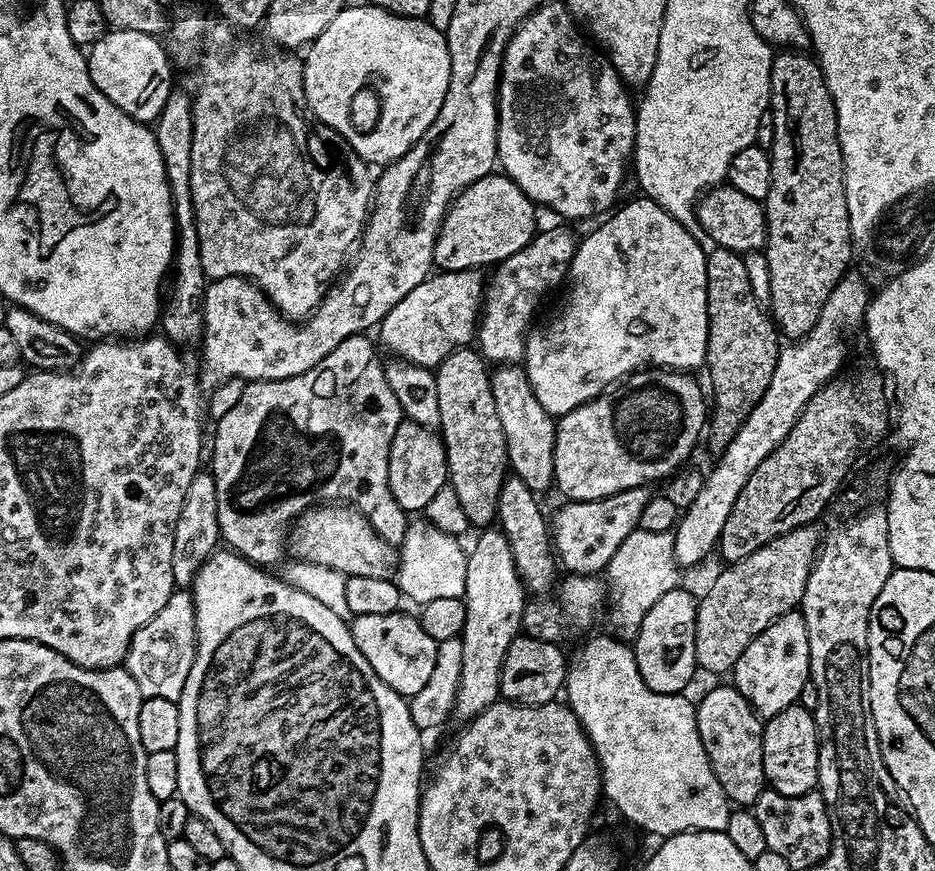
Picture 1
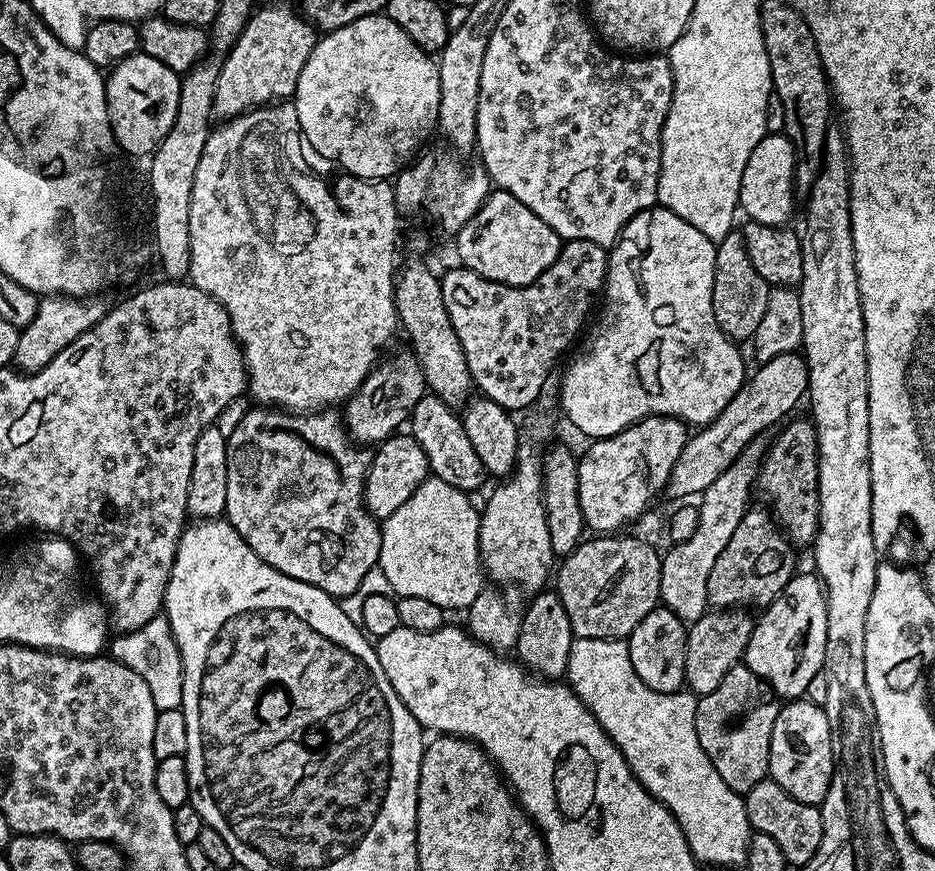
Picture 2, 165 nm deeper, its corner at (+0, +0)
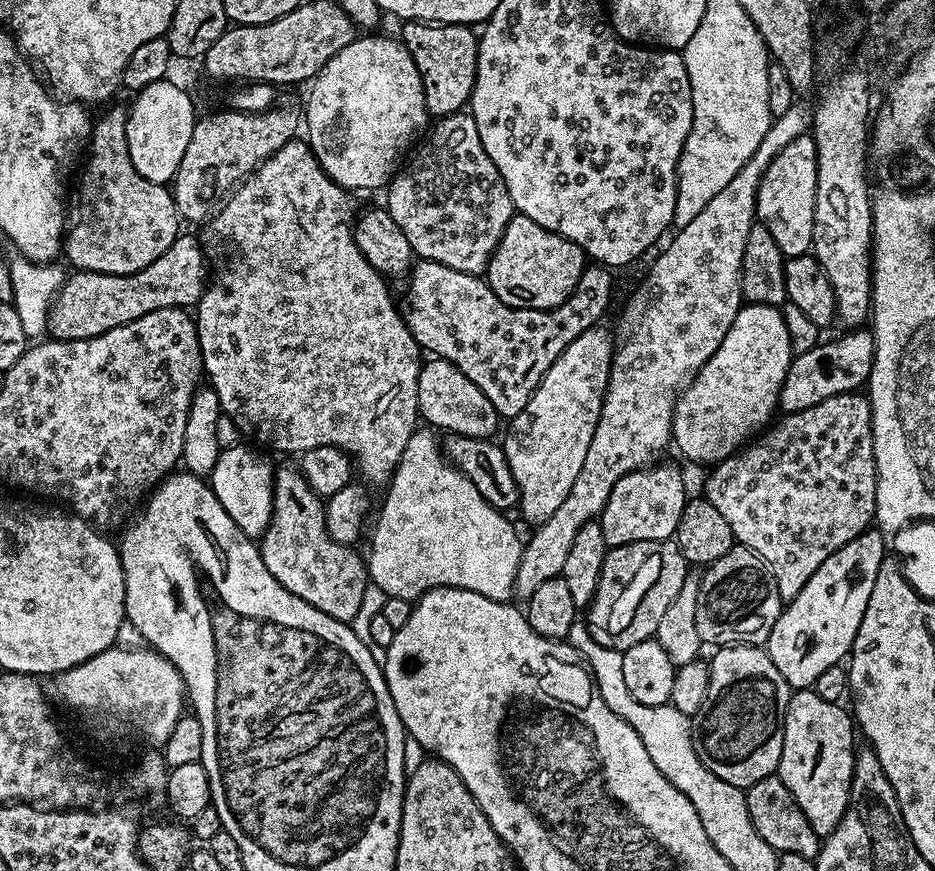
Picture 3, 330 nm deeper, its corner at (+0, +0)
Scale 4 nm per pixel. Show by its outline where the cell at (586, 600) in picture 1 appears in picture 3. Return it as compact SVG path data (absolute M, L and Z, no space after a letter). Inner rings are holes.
M675 539L630 542L626 546L609 548L602 562L602 574L586 608L588 611L586 623L594 642L623 653L630 646L638 646L638 642L653 639L658 630L658 622L664 617L674 598L678 596L678 590L682 589L682 584L689 573L689 562L680 552Z

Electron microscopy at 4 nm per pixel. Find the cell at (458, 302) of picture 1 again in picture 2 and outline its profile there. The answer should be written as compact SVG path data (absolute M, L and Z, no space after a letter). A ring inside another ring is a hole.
M411 351L385 355L360 389L349 396L342 408L342 423L349 437L360 446L376 446L409 423L414 406L426 395L424 375ZM344 411L344 412L343 412Z

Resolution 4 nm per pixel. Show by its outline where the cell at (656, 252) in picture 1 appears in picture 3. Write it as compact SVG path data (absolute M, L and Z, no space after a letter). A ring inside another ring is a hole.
M745 303L734 318L734 326L726 330L722 346L718 346L715 354L701 366L695 380L681 391L677 399L676 413L672 416L672 435L681 454L696 464L715 466L733 455L749 437L759 433L773 419L772 411L777 411L782 382L792 365L793 355L783 311L774 310L770 304Z

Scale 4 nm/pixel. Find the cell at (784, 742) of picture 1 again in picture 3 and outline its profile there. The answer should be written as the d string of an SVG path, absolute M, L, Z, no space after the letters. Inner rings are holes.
M796 690L784 719L778 775L782 782L786 782L790 794L794 794L798 806L802 806L802 814L806 814L810 826L814 826L821 838L829 836L838 822L842 822L842 814L846 814L848 809L848 795L852 792L858 741L853 717L844 707L843 703L818 698L815 690Z

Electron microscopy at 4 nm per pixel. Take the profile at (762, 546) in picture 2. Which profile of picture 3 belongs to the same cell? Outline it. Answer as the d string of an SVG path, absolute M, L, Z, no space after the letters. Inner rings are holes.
M733 546L718 562L707 565L700 576L697 630L701 641L711 646L733 644L767 645L770 630L778 622L782 601L770 570L750 549Z

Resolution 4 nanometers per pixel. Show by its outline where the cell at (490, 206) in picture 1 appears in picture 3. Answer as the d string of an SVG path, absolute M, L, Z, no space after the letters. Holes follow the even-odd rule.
M516 214L506 226L500 245L488 263L486 279L508 308L533 308L544 312L570 298L585 267L584 252L574 241L538 226L534 218Z

